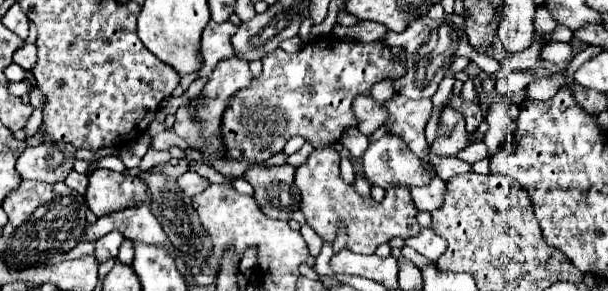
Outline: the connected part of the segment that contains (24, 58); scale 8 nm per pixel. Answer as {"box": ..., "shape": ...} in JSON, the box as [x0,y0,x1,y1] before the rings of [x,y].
{"box":[17,42,37,70],"shape":[[[25,42],[25,46],[21,46],[21,50],[17,50],[17,64],[23,70],[31,70],[37,62],[37,44],[35,42]]]}

